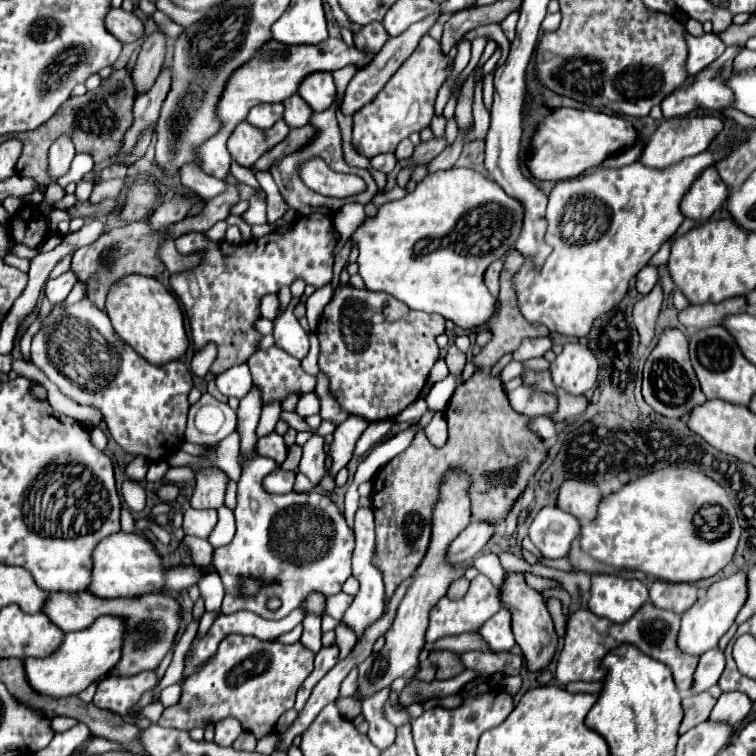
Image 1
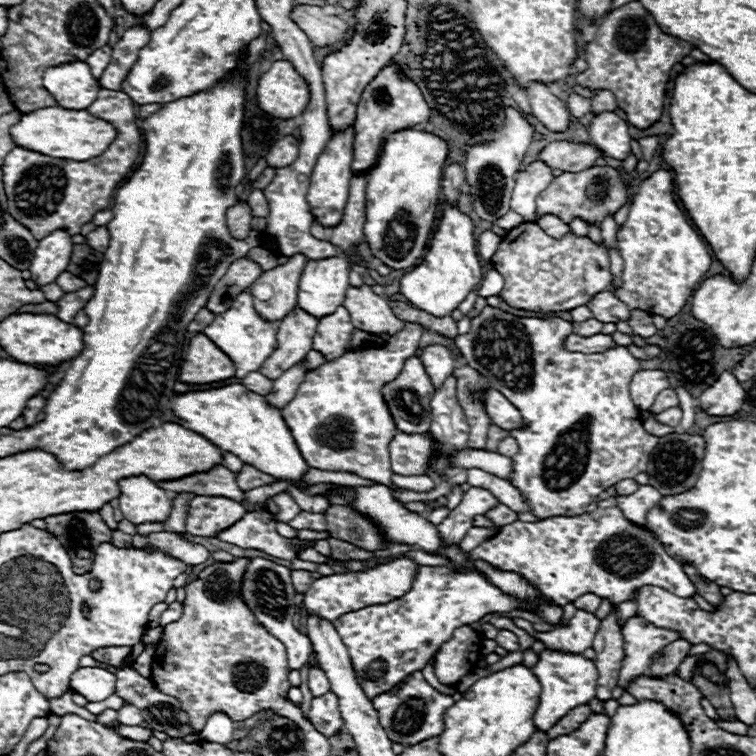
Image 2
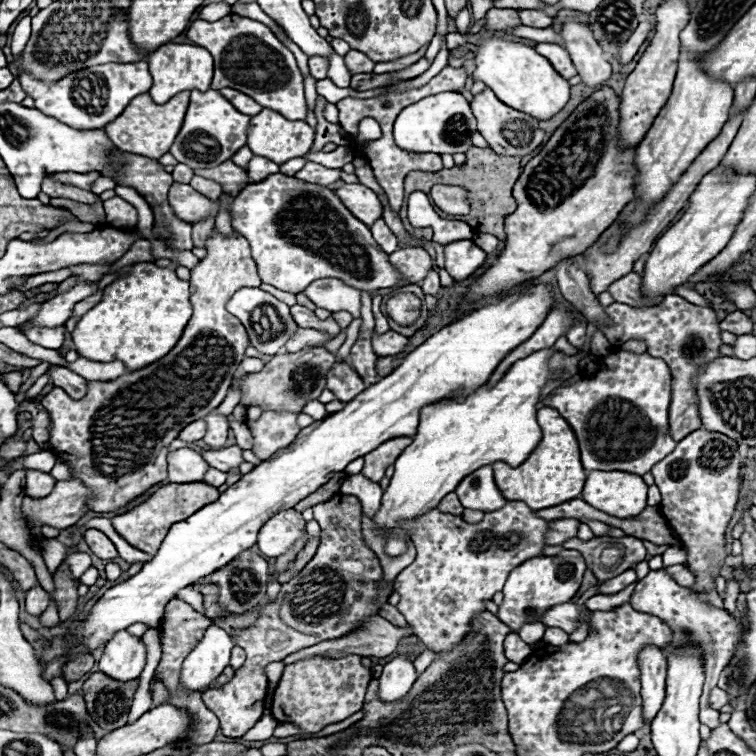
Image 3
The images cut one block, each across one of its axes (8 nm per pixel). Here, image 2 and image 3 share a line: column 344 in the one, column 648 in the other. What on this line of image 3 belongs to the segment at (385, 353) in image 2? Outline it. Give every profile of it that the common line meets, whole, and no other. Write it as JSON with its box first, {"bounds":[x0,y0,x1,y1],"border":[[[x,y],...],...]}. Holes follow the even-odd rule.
{"bounds":[544,350,676,476],"border":[[[614,350],[608,356],[598,358],[592,374],[582,376],[578,382],[570,386],[560,386],[552,392],[544,406],[550,406],[560,412],[560,416],[572,426],[578,446],[580,458],[586,472],[592,470],[622,470],[630,474],[644,476],[652,470],[656,462],[666,458],[676,442],[668,432],[668,406],[670,406],[670,370],[668,366],[652,358],[650,354],[632,354],[626,350]]]}

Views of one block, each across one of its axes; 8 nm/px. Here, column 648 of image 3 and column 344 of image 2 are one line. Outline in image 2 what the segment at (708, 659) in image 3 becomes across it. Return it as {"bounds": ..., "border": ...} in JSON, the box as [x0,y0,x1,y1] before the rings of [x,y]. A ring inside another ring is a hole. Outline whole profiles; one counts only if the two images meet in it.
{"bounds":[304,558,420,620],"border":[[[394,558],[390,562],[378,564],[374,568],[366,568],[360,572],[346,572],[346,574],[332,574],[322,576],[312,582],[312,586],[304,594],[304,612],[316,614],[324,620],[338,620],[346,612],[360,610],[370,604],[384,604],[394,598],[400,598],[412,588],[412,582],[416,578],[420,564],[416,564],[410,558]]]}

